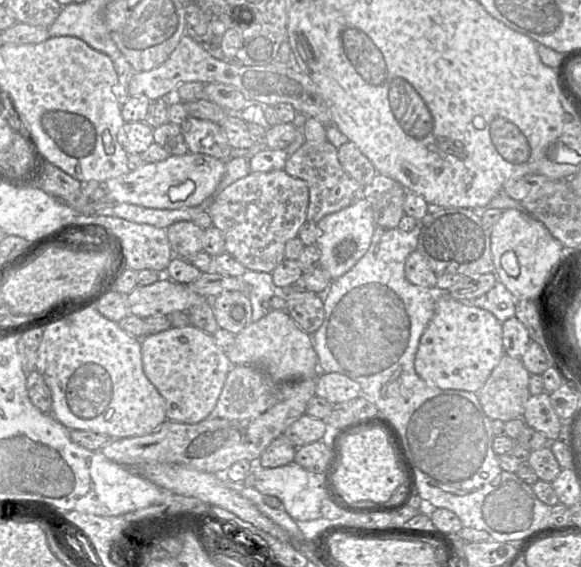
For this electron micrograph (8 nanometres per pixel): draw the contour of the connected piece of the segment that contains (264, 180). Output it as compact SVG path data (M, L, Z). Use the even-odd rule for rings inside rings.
M283 169L271 172L250 172L223 189L208 207L207 212L213 226L223 234L225 252L248 270L271 273L285 259L286 242L297 237L301 226L307 222L308 203L309 190L306 182L290 176Z

